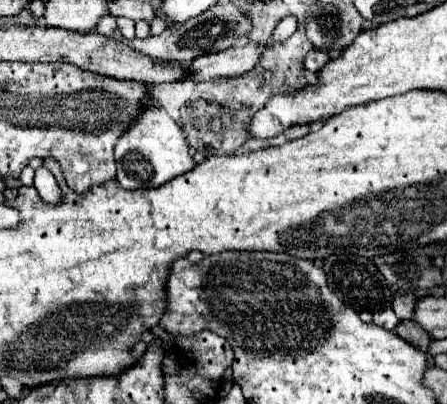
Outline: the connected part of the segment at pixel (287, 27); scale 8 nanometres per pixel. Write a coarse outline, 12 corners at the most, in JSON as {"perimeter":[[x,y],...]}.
{"perimeter":[[286,17],[274,31],[274,41],[288,39],[296,31],[296,19]]}

